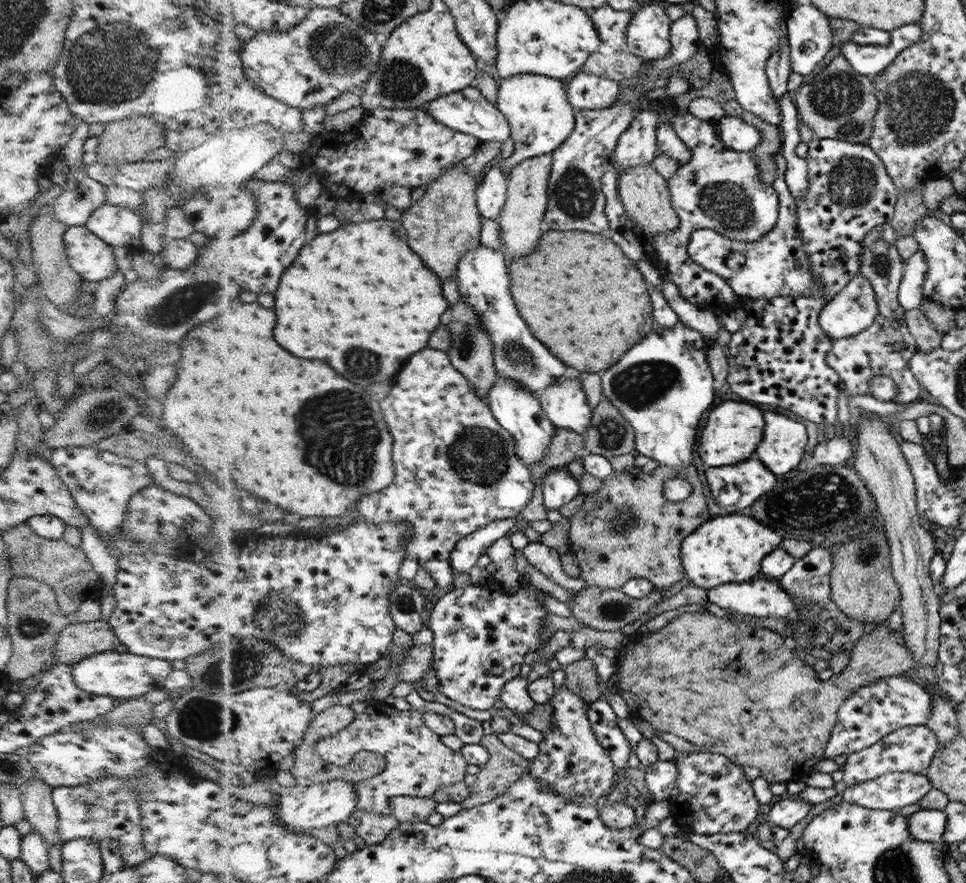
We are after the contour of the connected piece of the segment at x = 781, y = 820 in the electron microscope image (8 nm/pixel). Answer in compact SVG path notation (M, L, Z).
M792 796L788 800L774 800L766 808L766 822L790 830L808 816L814 804Z

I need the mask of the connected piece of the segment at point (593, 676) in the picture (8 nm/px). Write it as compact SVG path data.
M586 657L565 665L564 672L566 673L564 685L582 697L586 704L590 705L603 698L598 689L599 675L596 673L596 665L591 659Z

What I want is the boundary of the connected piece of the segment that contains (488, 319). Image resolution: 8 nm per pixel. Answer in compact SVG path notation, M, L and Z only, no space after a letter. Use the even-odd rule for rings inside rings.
M478 243L478 246L470 251L470 255L464 256L462 263L458 265L458 279L463 299L469 302L471 308L481 317L480 324L485 325L486 332L492 338L498 378L518 381L522 387L538 396L546 387L566 378L572 372L556 356L552 356L542 342L532 336L526 322L518 316L510 290L511 277L502 252Z

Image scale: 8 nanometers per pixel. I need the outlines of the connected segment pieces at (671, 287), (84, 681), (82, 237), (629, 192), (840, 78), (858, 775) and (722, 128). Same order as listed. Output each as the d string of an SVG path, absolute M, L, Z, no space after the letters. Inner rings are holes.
M664 279L662 281L662 290L664 299L674 313L678 316L680 322L688 325L689 328L696 329L704 337L716 340L722 324L718 322L718 318L714 316L712 310L698 308L682 297L682 292L678 290L676 283Z
M104 651L82 657L71 665L73 680L90 694L98 696L111 696L117 701L123 701L132 697L139 697L151 690L160 690L164 687L166 677L173 670L169 660L155 659L148 656L140 656L119 651Z
M85 225L68 227L63 239L68 262L84 282L95 285L116 274L118 266L112 247Z
M652 165L626 168L618 180L618 196L624 202L626 212L634 217L649 239L652 236L666 235L666 232L673 232L680 226L681 217L673 208L669 180Z
M841 54L817 75L793 93L793 104L800 120L814 131L818 138L850 141L868 144L874 132L874 118L879 102L873 78L858 73Z
M916 725L898 729L878 740L872 746L848 755L846 763L841 768L843 771L843 782L849 787L880 779L882 775L890 774L890 772L910 771L916 774L925 774L930 763L933 762L939 746L940 741L937 733L928 725Z
M724 116L717 120L717 132L722 144L734 151L752 151L760 144L760 131L741 117Z

